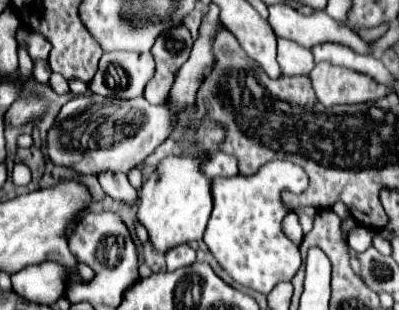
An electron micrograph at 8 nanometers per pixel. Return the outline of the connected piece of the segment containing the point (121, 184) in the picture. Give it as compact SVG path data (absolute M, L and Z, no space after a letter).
M116 171L98 173L98 181L100 181L102 189L104 189L110 197L114 197L114 199L118 199L118 201L122 201L122 203L132 205L132 203L138 199L138 191L130 185L126 173L116 173Z

